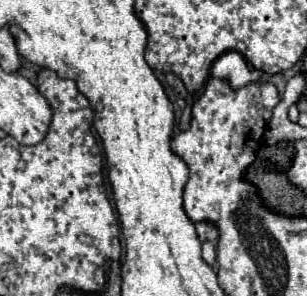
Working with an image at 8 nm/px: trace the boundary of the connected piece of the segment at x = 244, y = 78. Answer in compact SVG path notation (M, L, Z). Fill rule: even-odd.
M225 52L211 68L211 76L229 78L235 82L235 88L249 84L249 66L239 52Z

